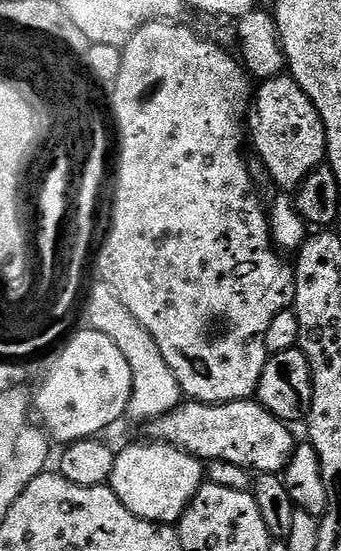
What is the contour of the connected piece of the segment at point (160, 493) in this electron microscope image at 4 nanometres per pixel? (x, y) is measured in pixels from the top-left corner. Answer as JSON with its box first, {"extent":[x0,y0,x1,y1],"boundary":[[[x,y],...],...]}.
{"extent":[109,442,205,525],"boundary":[[[146,442],[119,448],[109,487],[136,518],[158,524],[178,525],[191,499],[205,482],[205,464],[172,444]]]}

